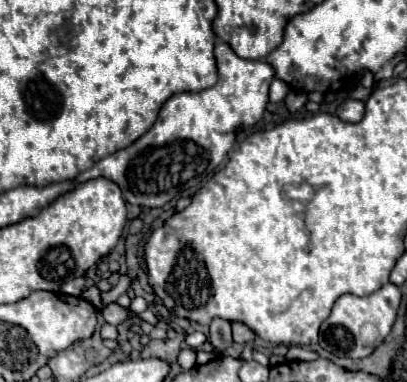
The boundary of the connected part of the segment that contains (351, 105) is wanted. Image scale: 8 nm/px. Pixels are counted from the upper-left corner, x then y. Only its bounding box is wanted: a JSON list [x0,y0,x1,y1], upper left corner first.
[337,101,365,123]

